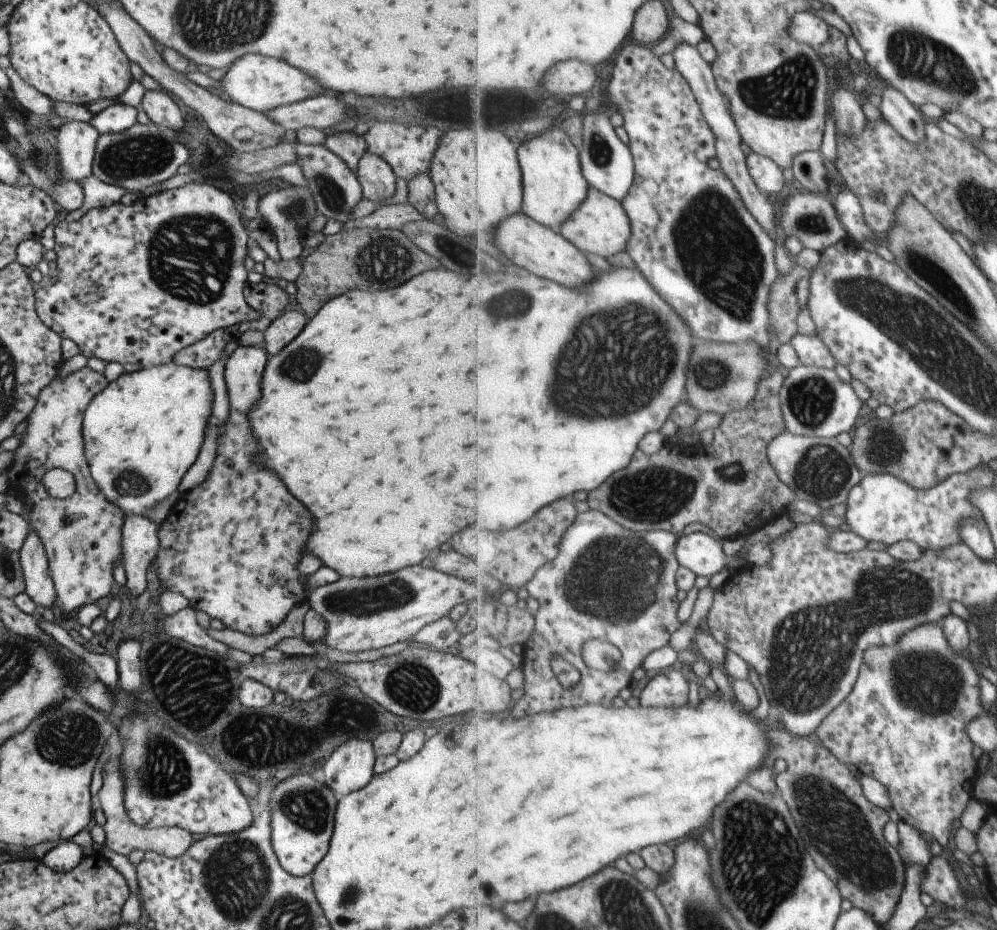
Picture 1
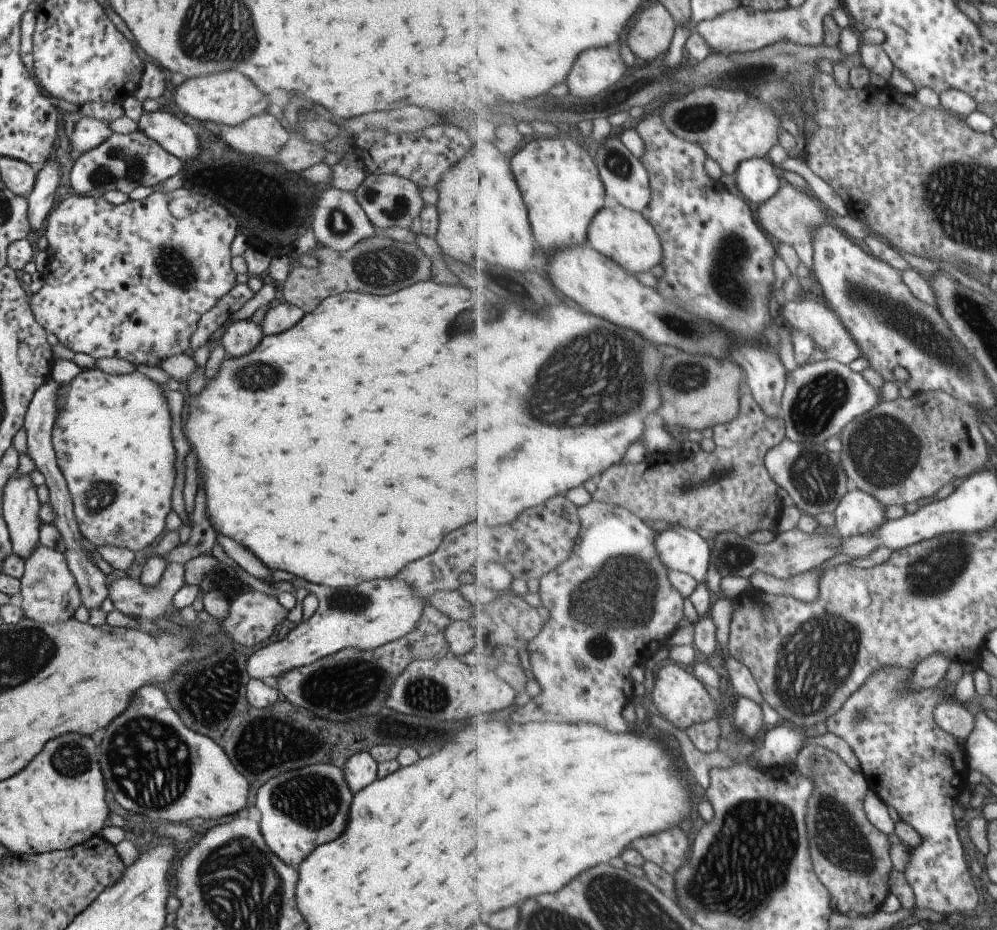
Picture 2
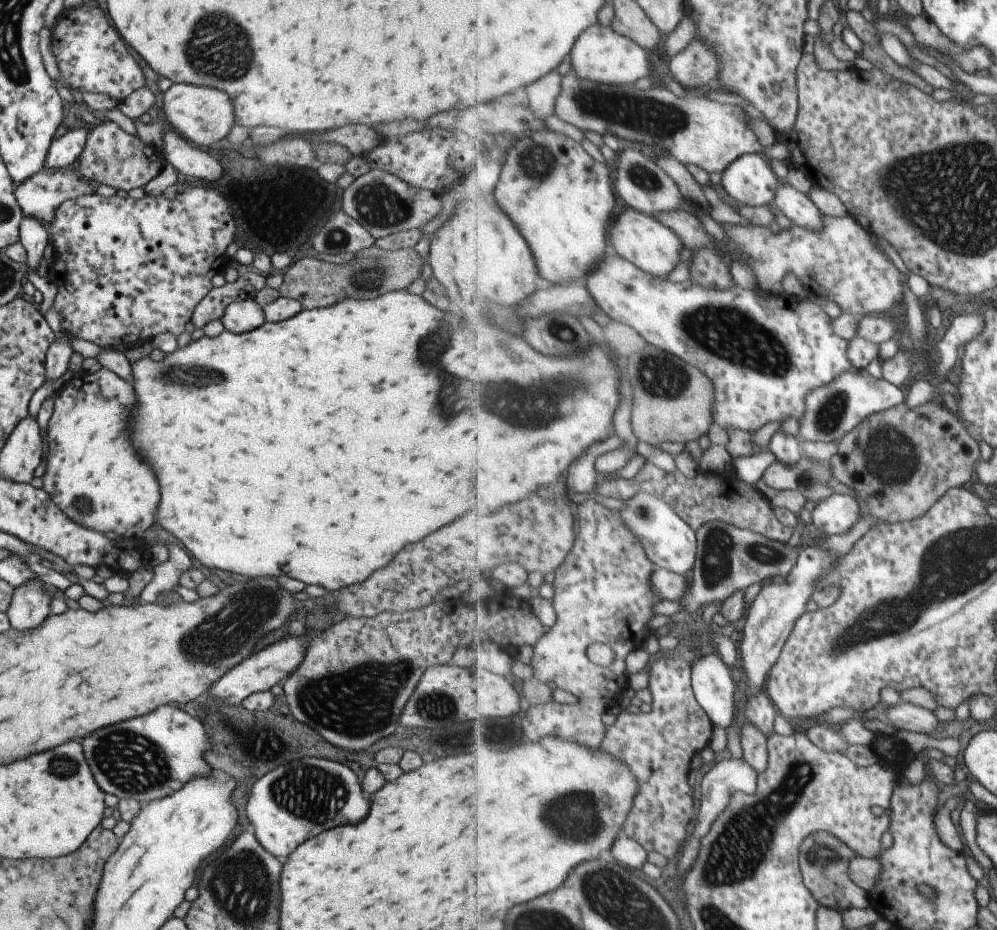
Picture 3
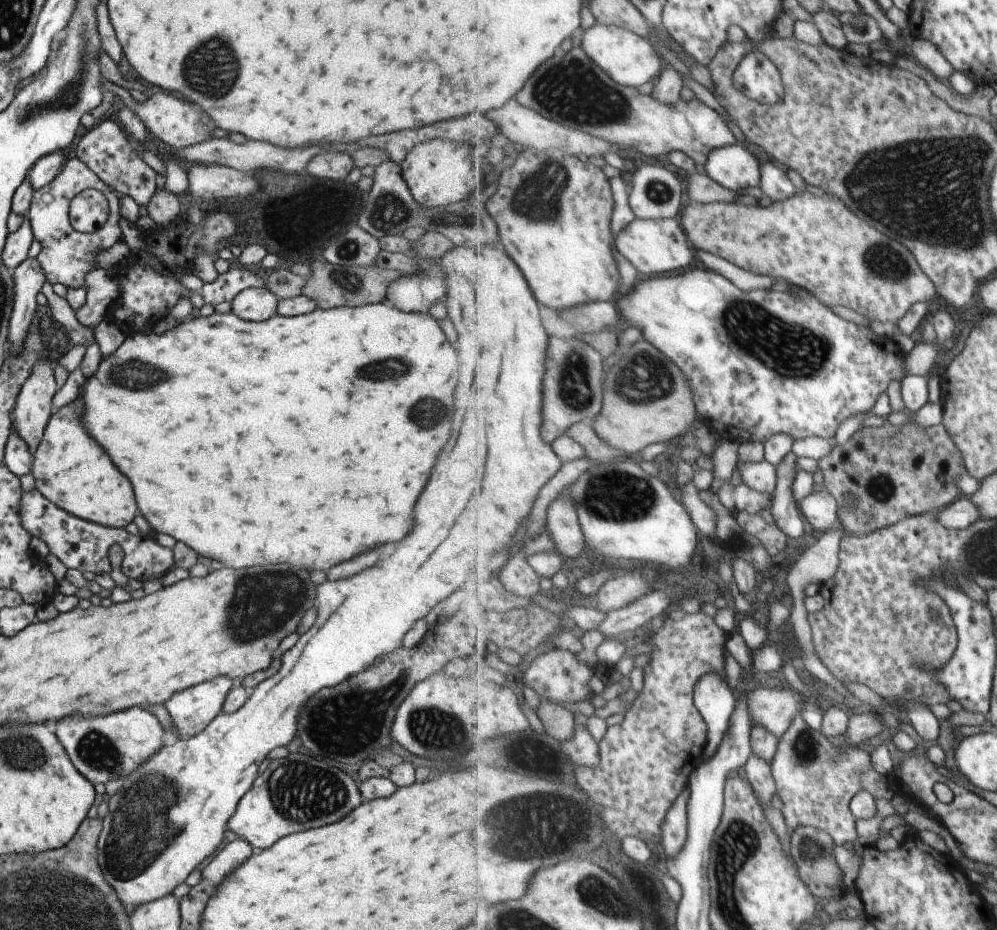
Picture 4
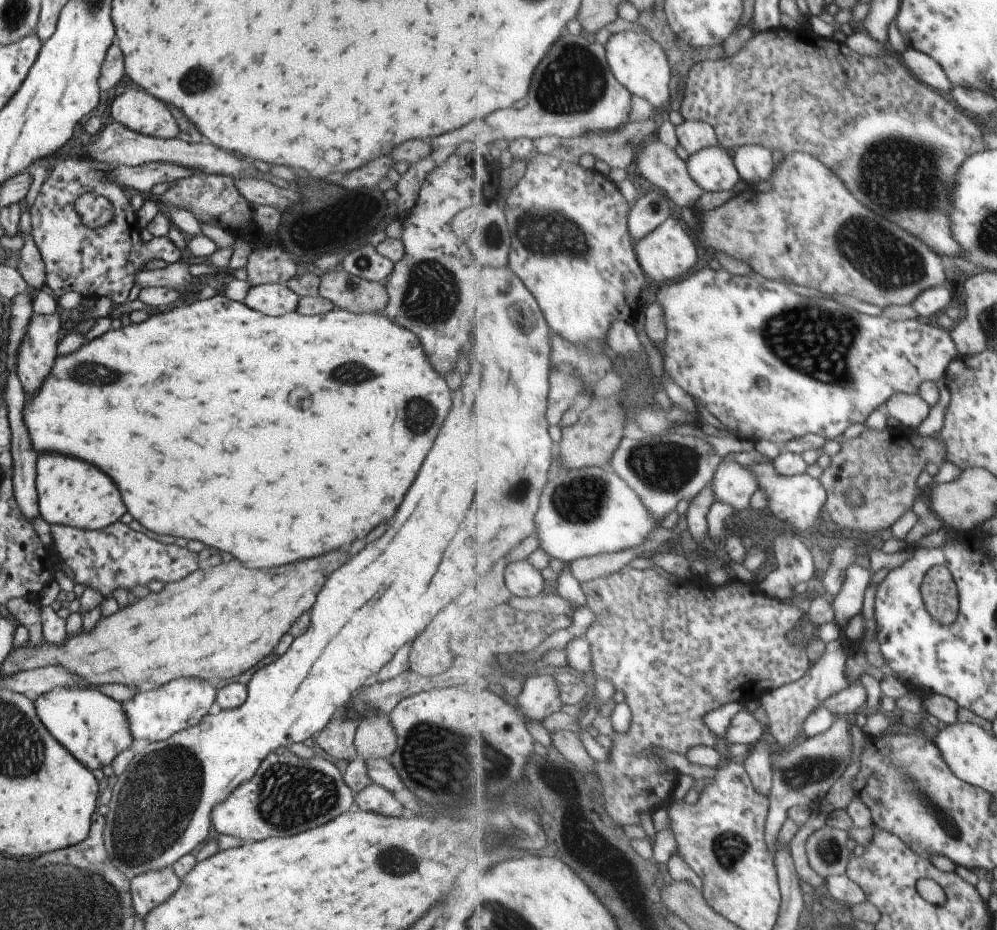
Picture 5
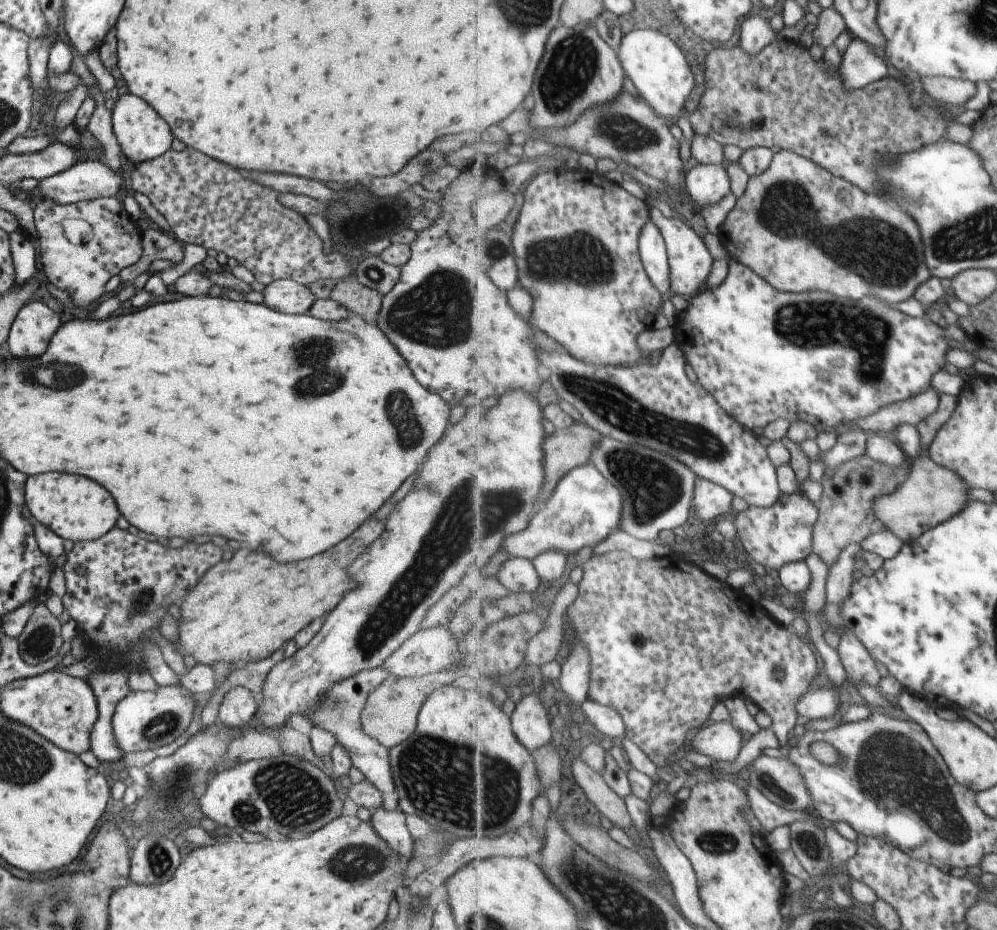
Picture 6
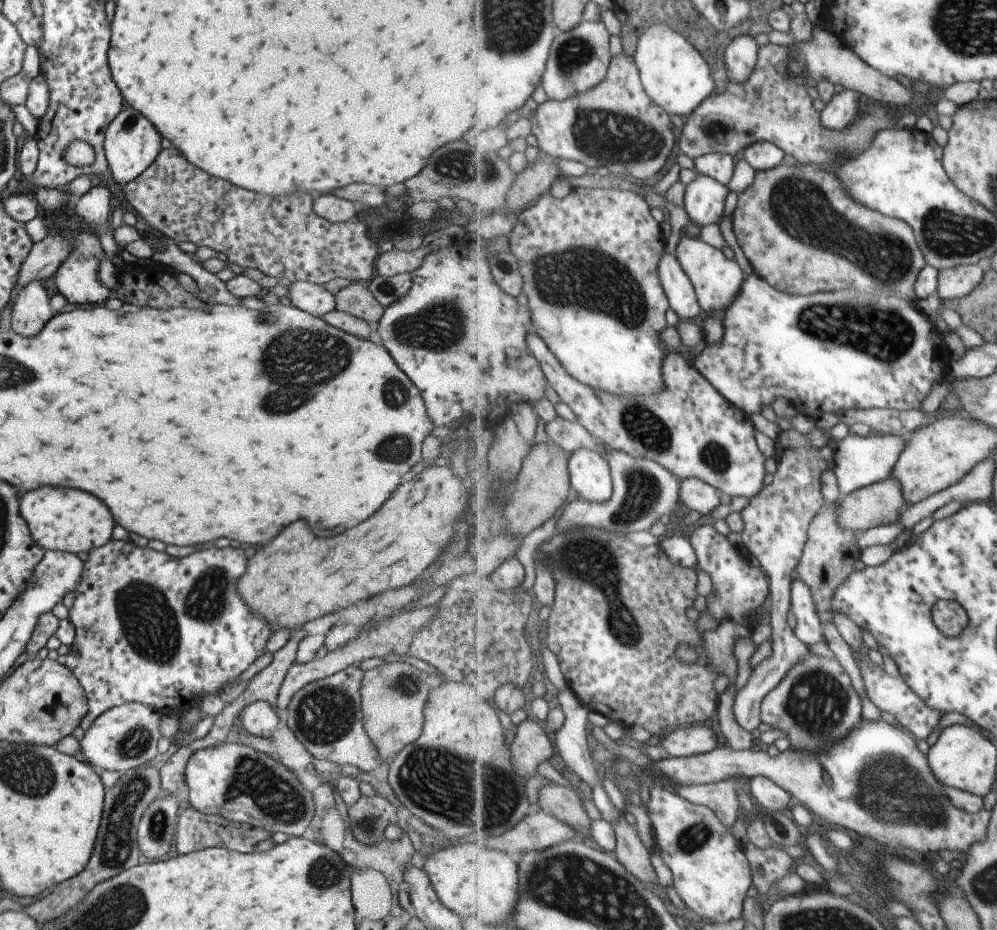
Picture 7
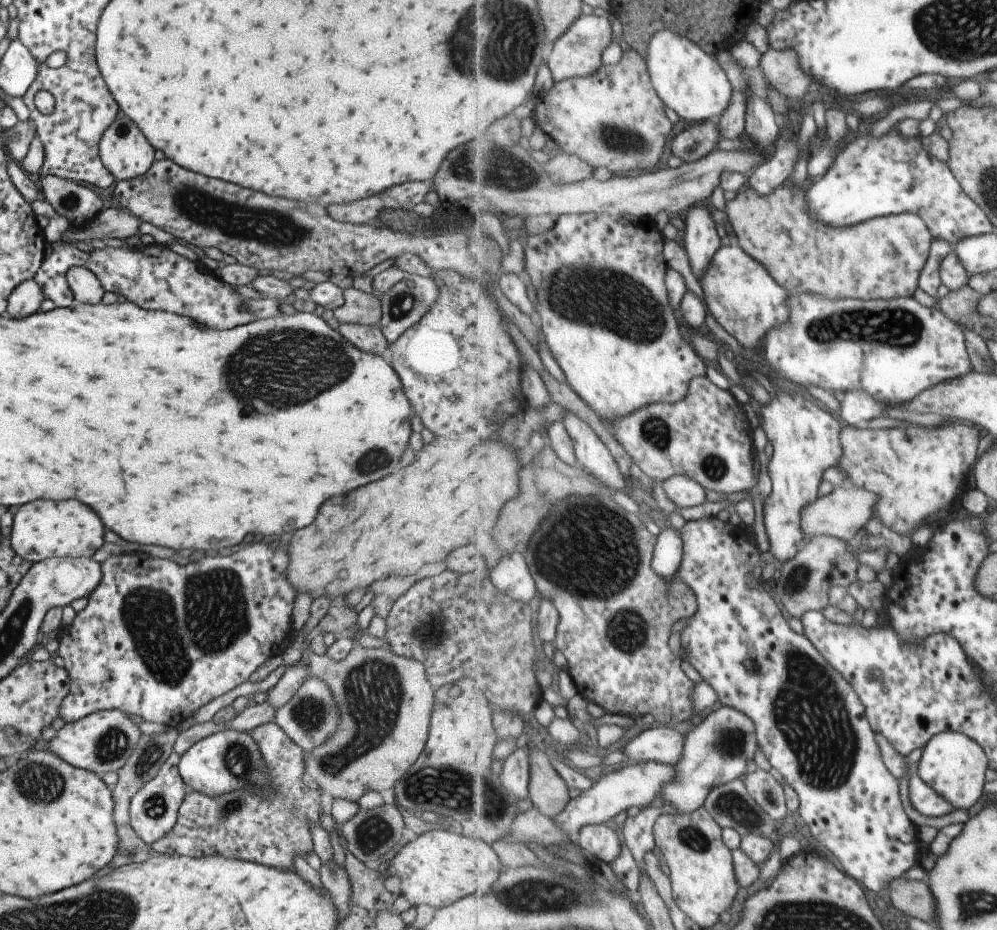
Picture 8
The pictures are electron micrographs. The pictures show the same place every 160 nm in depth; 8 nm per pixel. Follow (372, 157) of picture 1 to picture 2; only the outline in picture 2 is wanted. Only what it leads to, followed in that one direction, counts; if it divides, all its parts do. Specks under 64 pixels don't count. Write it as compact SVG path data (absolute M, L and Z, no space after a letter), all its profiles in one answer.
M379 170L367 172L357 190L352 193L362 211L368 216L369 222L380 229L388 226L412 228L417 223L418 214L423 205L418 195L418 186L413 182L402 176Z

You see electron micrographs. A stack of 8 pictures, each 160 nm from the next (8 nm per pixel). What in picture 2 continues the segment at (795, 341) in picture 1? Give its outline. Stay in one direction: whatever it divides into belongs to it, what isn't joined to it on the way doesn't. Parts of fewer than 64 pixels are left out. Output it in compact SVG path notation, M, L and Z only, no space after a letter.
M808 296L801 302L786 301L782 315L795 331L803 330L812 341L812 351L820 350L824 354L825 360L834 360L843 364L851 364L856 358L863 357L859 345L846 329L846 325L832 310L832 308L823 302L815 302Z

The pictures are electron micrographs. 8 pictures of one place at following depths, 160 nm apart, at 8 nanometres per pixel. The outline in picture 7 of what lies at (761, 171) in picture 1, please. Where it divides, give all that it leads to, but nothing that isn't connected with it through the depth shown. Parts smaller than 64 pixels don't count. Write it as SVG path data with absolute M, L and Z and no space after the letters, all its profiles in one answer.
M697 173L687 185L684 208L697 227L717 224L724 218L725 200L730 188L716 178Z

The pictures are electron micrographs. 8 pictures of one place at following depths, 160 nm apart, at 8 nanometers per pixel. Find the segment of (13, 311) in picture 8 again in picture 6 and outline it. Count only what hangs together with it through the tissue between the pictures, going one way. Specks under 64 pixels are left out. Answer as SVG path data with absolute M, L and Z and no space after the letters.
M32 300L17 311L4 342L13 358L42 356L50 336L59 327L57 313L41 302Z

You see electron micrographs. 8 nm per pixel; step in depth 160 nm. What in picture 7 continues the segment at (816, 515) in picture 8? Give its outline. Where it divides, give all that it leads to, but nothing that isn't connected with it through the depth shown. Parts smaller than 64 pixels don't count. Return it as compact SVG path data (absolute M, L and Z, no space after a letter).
M891 478L865 488L856 490L847 495L840 504L840 523L846 529L853 529L855 532L863 532L869 528L877 528L883 525L897 522L902 515L902 508L911 506L904 497L904 490L901 482Z

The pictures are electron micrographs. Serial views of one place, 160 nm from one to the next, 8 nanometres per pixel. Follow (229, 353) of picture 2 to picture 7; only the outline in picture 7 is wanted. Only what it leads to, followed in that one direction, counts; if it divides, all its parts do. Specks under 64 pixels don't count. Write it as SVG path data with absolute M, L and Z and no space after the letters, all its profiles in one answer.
M291 282L286 297L291 306L315 317L335 310L335 296L322 285L311 282Z

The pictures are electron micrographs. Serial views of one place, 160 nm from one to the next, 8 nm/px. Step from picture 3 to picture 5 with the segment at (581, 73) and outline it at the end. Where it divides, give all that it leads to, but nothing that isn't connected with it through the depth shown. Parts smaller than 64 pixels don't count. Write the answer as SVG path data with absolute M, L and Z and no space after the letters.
M635 30L613 33L604 45L607 47L609 66L615 76L632 94L647 100L657 112L663 114L671 98L671 64L661 45L649 35Z

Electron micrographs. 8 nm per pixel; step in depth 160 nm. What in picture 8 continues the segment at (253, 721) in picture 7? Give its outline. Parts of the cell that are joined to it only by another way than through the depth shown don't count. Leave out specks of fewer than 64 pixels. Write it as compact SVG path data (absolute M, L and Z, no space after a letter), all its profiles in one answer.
M274 720L252 728L249 733L264 760L268 770L265 776L270 778L270 784L217 797L206 797L197 791L185 795L178 806L172 830L149 845L153 854L193 858L223 855L270 867L293 869L293 856L302 857L303 852L312 849L308 828L313 823L320 825L321 800L313 786L304 784L302 748Z

